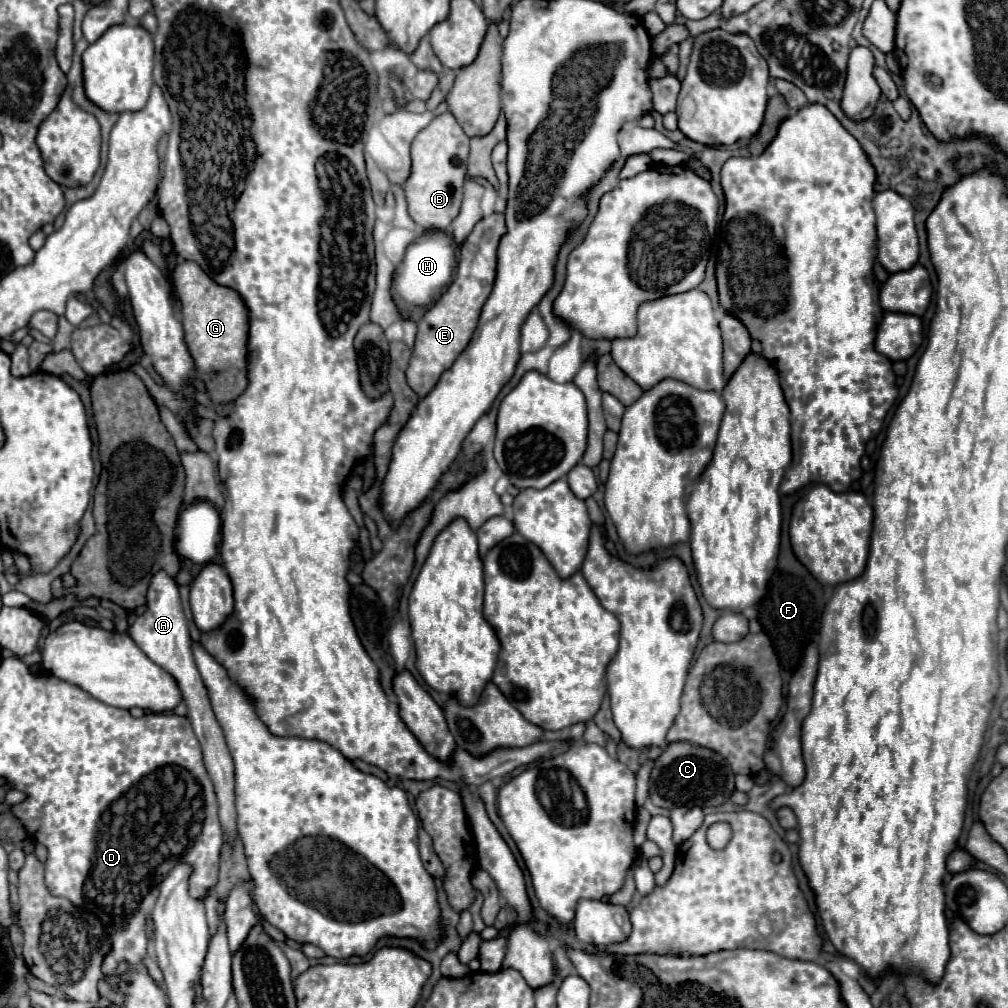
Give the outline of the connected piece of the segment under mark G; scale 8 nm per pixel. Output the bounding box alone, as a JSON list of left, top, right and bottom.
[172,261,248,403]

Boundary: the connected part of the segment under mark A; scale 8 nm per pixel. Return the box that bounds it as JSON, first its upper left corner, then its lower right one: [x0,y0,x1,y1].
[130,569,236,841]

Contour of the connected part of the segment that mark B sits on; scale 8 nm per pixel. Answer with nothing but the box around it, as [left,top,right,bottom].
[404,111,470,229]

